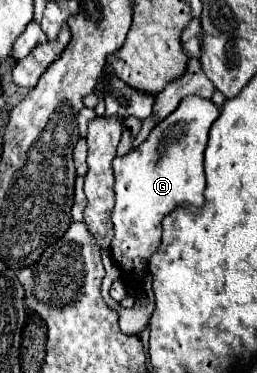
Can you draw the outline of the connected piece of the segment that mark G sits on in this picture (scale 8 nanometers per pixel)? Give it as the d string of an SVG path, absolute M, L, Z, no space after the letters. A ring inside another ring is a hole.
M188 95L184 101L180 101L174 113L152 129L150 137L138 149L114 159L116 207L112 211L114 239L110 249L132 291L142 287L142 279L148 273L148 259L160 245L160 221L164 215L186 201L196 207L202 205L202 189L206 187L202 175L202 153L206 149L208 131L218 119L218 113L220 109L210 99ZM128 271L134 275L132 281L128 281Z

